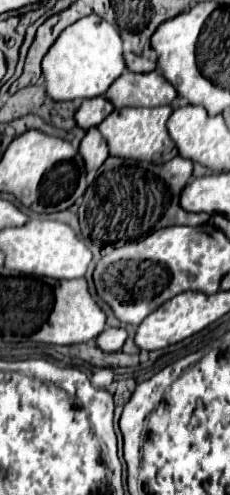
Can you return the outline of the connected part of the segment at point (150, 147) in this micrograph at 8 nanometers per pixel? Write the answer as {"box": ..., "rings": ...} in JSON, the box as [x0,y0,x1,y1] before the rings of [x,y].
{"box":[97,106,177,164],"rings":[[[161,106],[161,108],[121,108],[121,110],[113,110],[97,126],[97,130],[105,138],[111,156],[163,164],[163,162],[169,162],[171,158],[177,156],[177,148],[175,148],[173,140],[169,138],[167,126],[165,126],[171,112],[173,112],[171,106]]]}

